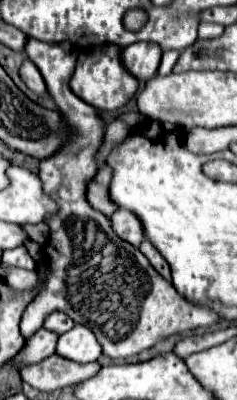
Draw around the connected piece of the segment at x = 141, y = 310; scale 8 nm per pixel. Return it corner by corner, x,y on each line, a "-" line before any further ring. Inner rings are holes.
28,37
24,51
40,69
48,93
60,107
62,117
74,129
74,139
56,155
40,161
40,181
44,193
54,197
58,211
44,219
50,233
42,251
50,273
46,275
42,291
22,315
22,335
30,337
42,327
44,319
52,311
64,311
74,323
86,325
96,335
104,355
122,359
150,349
174,333
220,323
220,315
210,307
186,301
170,281
160,277
138,247
122,241
114,233
106,215
88,205
86,187
98,171
94,155
104,139
104,123
96,115
94,107
76,97
68,85
76,65
72,45
44,43

